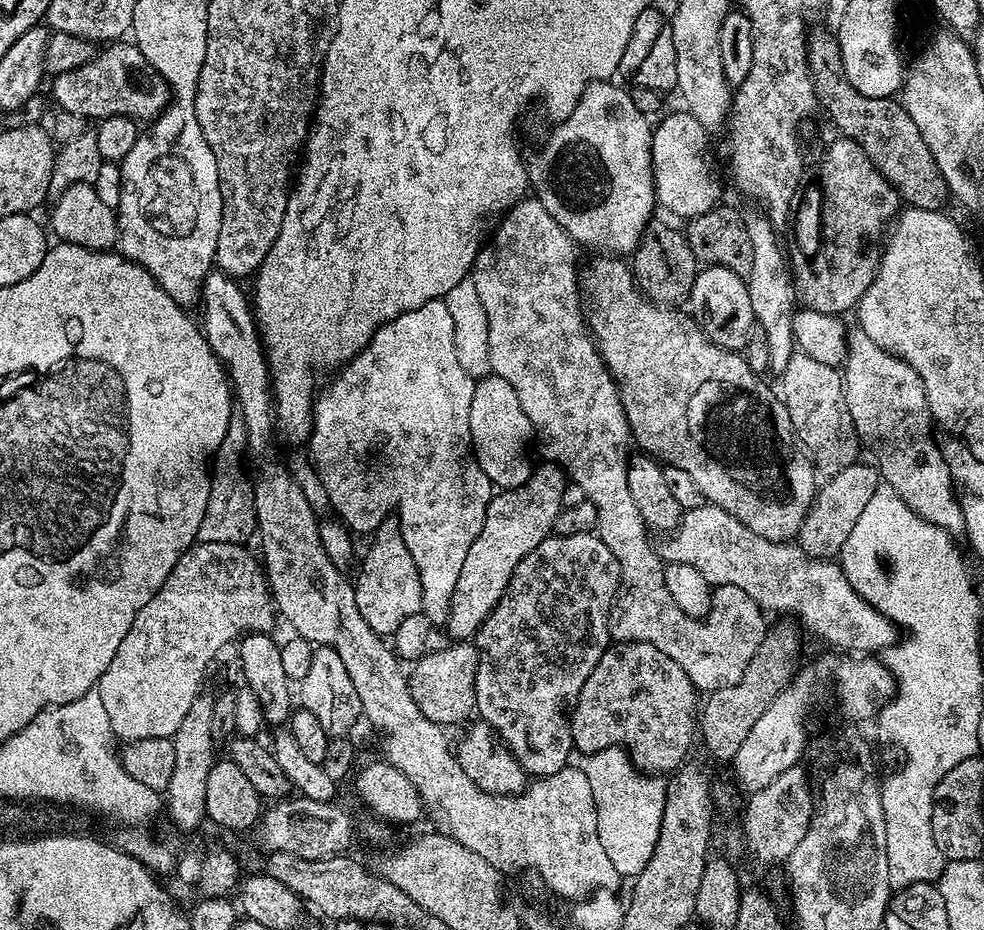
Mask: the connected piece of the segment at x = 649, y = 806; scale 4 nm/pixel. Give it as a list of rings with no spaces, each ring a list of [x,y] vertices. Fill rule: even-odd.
[[[615,747],[601,748],[599,753],[591,757],[592,764],[600,768],[592,776],[592,789],[596,799],[596,813],[598,814],[598,838],[602,838],[602,846],[606,854],[610,854],[610,862],[623,877],[635,878],[654,854],[655,844],[658,842],[660,827],[662,826],[666,784],[662,780],[646,780],[636,776],[627,758]]]

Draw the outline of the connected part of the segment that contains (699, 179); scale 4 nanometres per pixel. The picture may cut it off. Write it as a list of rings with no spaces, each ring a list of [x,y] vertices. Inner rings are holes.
[[[691,111],[672,112],[659,125],[655,125],[652,133],[652,176],[656,179],[656,203],[662,209],[673,212],[676,216],[691,218],[704,214],[706,210],[717,207],[721,203],[720,180],[716,177],[716,168],[712,165],[712,148],[708,145],[709,129],[694,118]]]

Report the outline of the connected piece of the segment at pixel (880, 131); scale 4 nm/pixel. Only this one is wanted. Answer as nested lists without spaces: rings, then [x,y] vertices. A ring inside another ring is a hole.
[[[868,96],[868,108],[873,120],[848,124],[844,128],[843,135],[847,139],[859,141],[873,166],[892,183],[892,187],[909,207],[917,211],[922,209],[941,211],[947,200],[950,200],[948,184],[938,170],[921,131],[918,130],[909,112],[905,110],[903,103],[896,98],[887,100],[887,97]],[[887,104],[888,109],[884,109]]]

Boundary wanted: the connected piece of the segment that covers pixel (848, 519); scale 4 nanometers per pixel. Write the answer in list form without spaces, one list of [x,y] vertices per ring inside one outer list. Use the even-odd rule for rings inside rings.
[[[857,462],[848,467],[840,468],[833,473],[830,479],[817,491],[811,510],[808,511],[803,525],[796,537],[797,545],[812,559],[831,559],[837,557],[842,546],[846,544],[854,525],[858,522],[866,505],[876,493],[882,477],[875,465]]]

